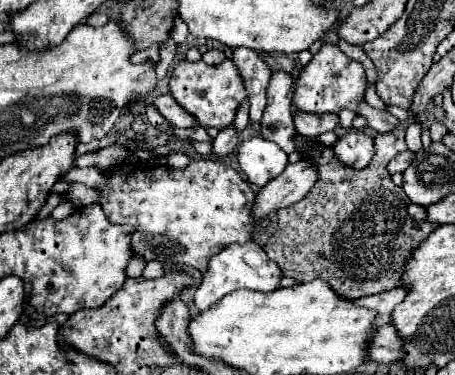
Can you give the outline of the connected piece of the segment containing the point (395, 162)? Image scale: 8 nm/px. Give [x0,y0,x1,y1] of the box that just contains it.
[387,151,415,173]

